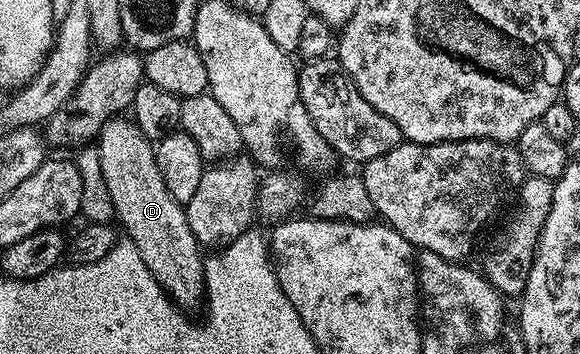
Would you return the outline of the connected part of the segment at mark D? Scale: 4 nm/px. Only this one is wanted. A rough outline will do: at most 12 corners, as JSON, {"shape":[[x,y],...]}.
{"shape":[[114,116],[95,145],[124,237],[182,310],[203,247],[154,143]]}

